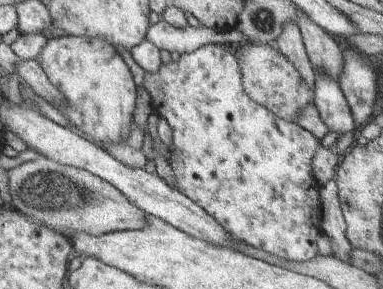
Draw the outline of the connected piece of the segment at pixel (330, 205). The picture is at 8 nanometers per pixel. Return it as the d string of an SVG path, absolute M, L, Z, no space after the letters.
M336 178L329 180L320 189L320 200L322 201L322 232L329 236L335 257L341 261L351 263L351 243L345 239L345 218L341 211L338 198L338 185Z

